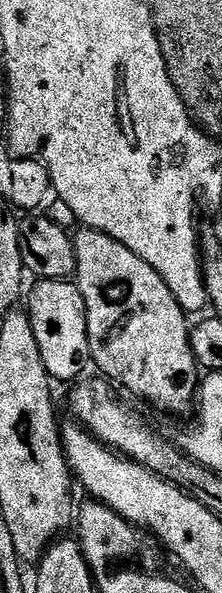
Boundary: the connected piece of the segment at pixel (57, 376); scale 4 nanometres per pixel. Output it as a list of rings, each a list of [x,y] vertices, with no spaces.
[[[43,279],[37,280],[35,282],[36,286],[31,289],[30,292],[27,294],[26,297],[26,305],[28,301],[28,306],[26,306],[26,312],[28,315],[28,318],[30,319],[30,323],[34,327],[34,339],[38,339],[38,351],[42,351],[42,363],[46,367],[46,371],[48,372],[49,378],[53,382],[56,381],[72,381],[75,382],[77,378],[76,376],[79,375],[80,372],[84,369],[84,361],[86,365],[86,358],[89,356],[88,351],[88,324],[86,323],[86,311],[84,310],[84,300],[82,299],[82,295],[80,294],[80,287],[79,285],[73,283],[71,280],[65,279],[62,281],[46,281]]]

